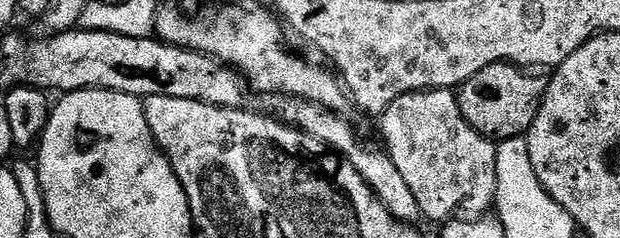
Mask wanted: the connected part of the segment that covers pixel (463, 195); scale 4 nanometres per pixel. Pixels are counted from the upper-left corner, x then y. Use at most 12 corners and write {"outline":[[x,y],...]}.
{"outline":[[453,90],[396,97],[384,150],[427,220],[493,208],[497,146]]}

